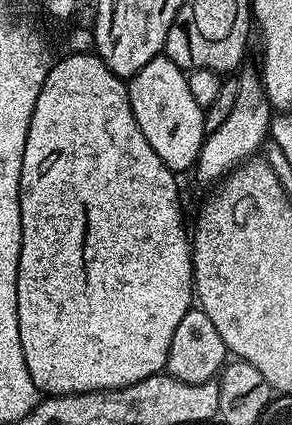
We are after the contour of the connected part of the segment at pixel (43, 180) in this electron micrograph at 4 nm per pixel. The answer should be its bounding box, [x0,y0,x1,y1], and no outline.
[18,53,196,396]

